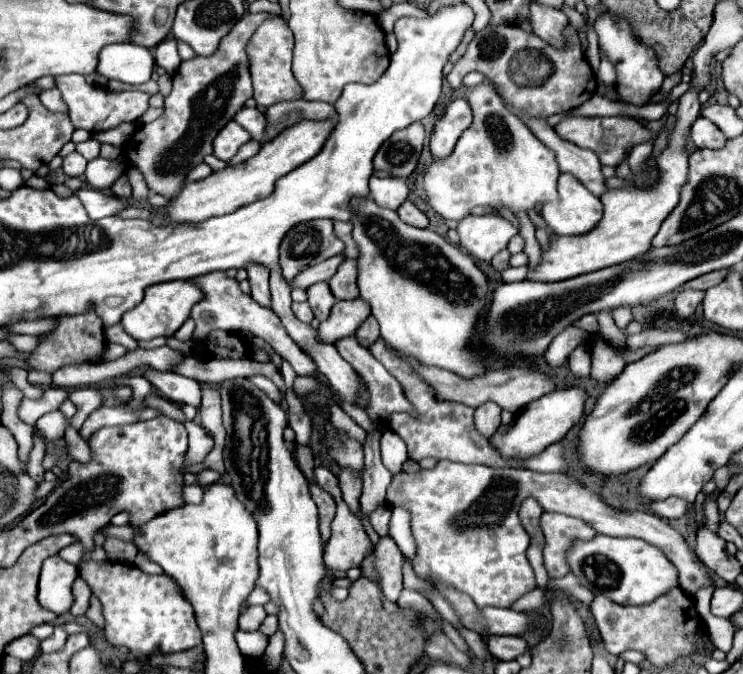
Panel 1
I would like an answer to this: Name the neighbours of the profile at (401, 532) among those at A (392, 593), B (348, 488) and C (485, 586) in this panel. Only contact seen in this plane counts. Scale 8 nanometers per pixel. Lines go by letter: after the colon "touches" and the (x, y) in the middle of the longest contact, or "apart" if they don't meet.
A: touches (396, 544)
B: apart
C: touches (410, 529)

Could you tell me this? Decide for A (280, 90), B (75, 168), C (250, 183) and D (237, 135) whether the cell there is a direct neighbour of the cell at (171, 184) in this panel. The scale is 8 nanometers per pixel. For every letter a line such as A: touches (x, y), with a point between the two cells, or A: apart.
A: touches (247, 54)
B: apart
C: touches (178, 191)
D: touches (217, 134)

